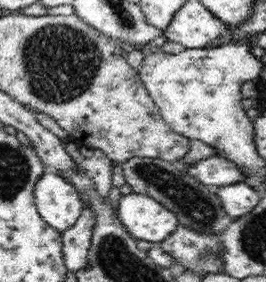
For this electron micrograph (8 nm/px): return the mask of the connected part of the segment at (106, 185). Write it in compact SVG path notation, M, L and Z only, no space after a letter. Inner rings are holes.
M94 149L90 159L80 156L77 152L74 157L77 167L86 170L86 174L91 177L99 190L103 199L109 198L109 191L112 188L112 164L113 161L104 153L102 149Z

